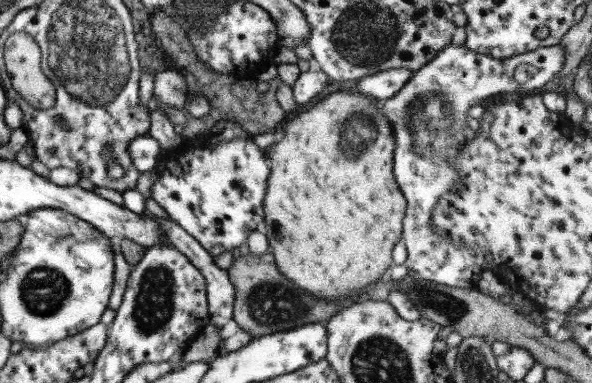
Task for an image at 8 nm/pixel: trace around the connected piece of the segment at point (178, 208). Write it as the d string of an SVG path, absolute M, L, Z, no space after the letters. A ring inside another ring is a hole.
M239 136L213 146L200 147L204 156L180 154L172 160L172 154L164 153L164 156L158 158L154 169L156 178L149 198L166 212L171 221L195 238L213 258L232 248L243 248L246 236L251 230L256 231L256 224L263 220L262 204L270 170L264 150L258 149L249 136Z

